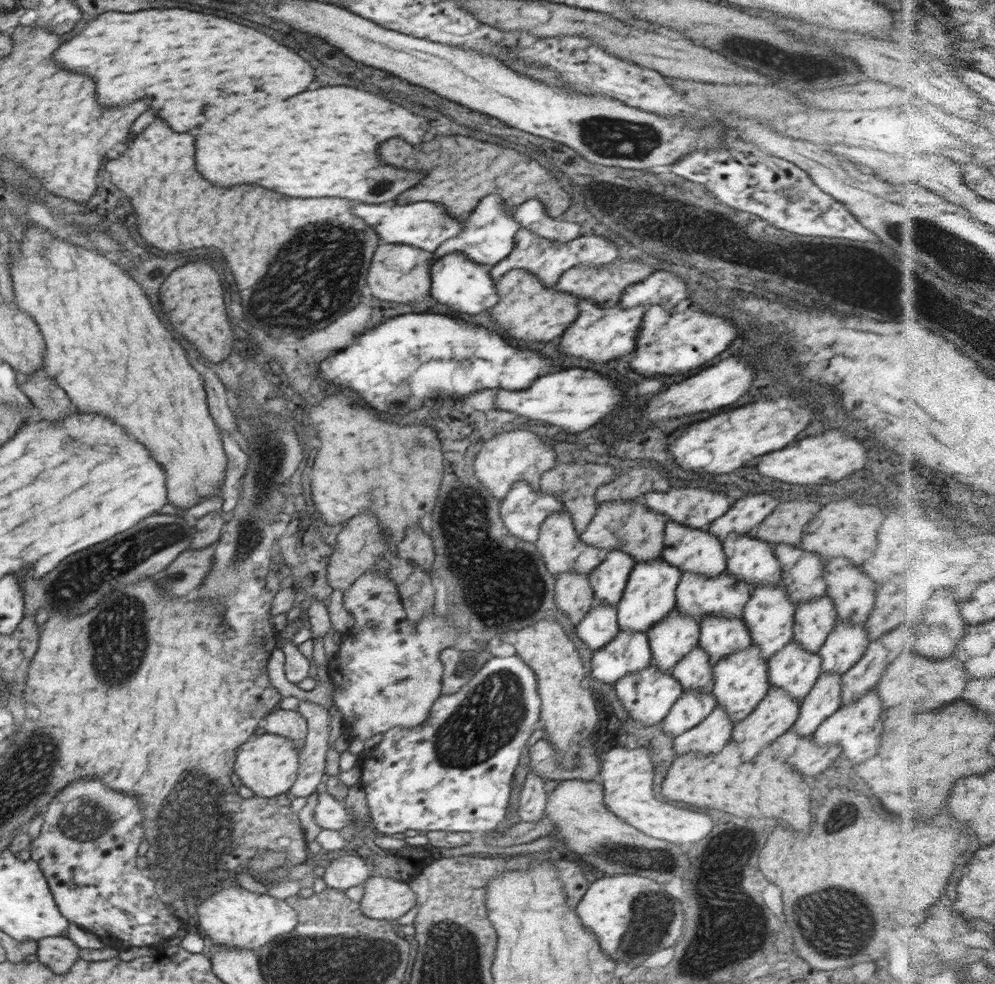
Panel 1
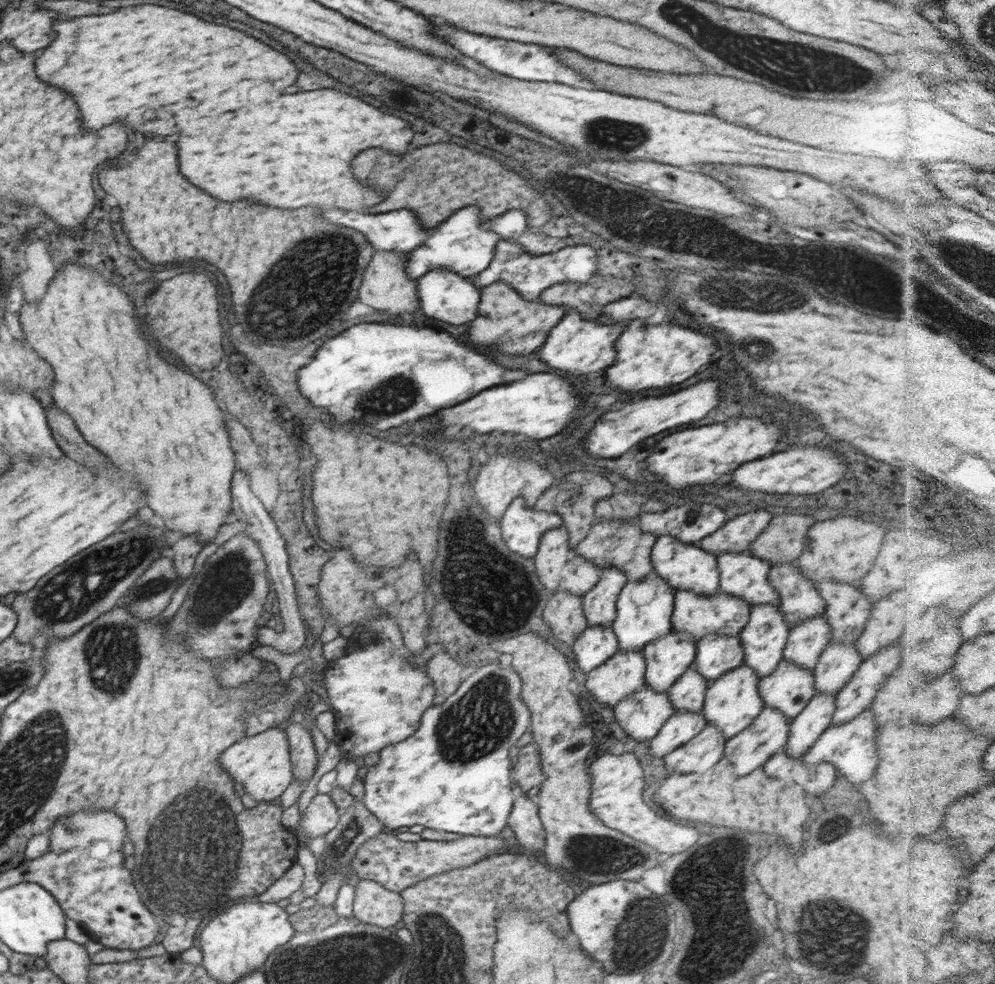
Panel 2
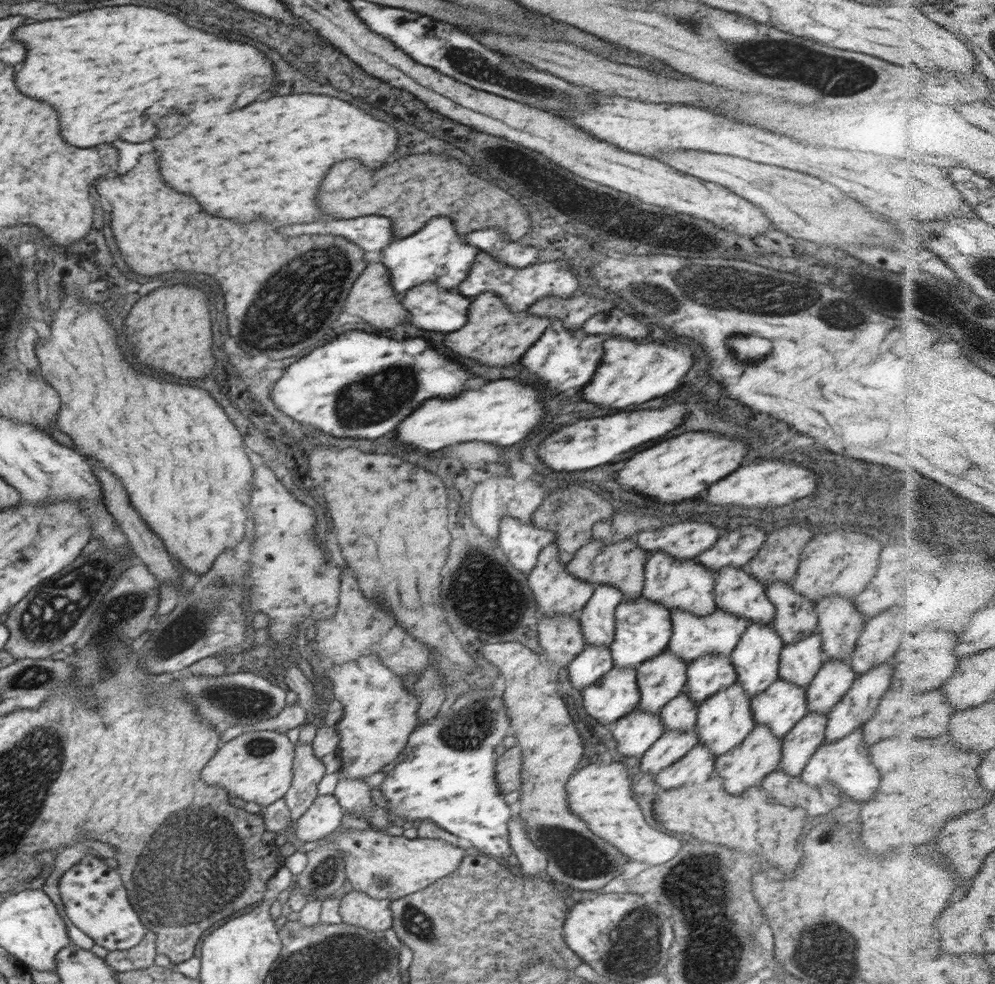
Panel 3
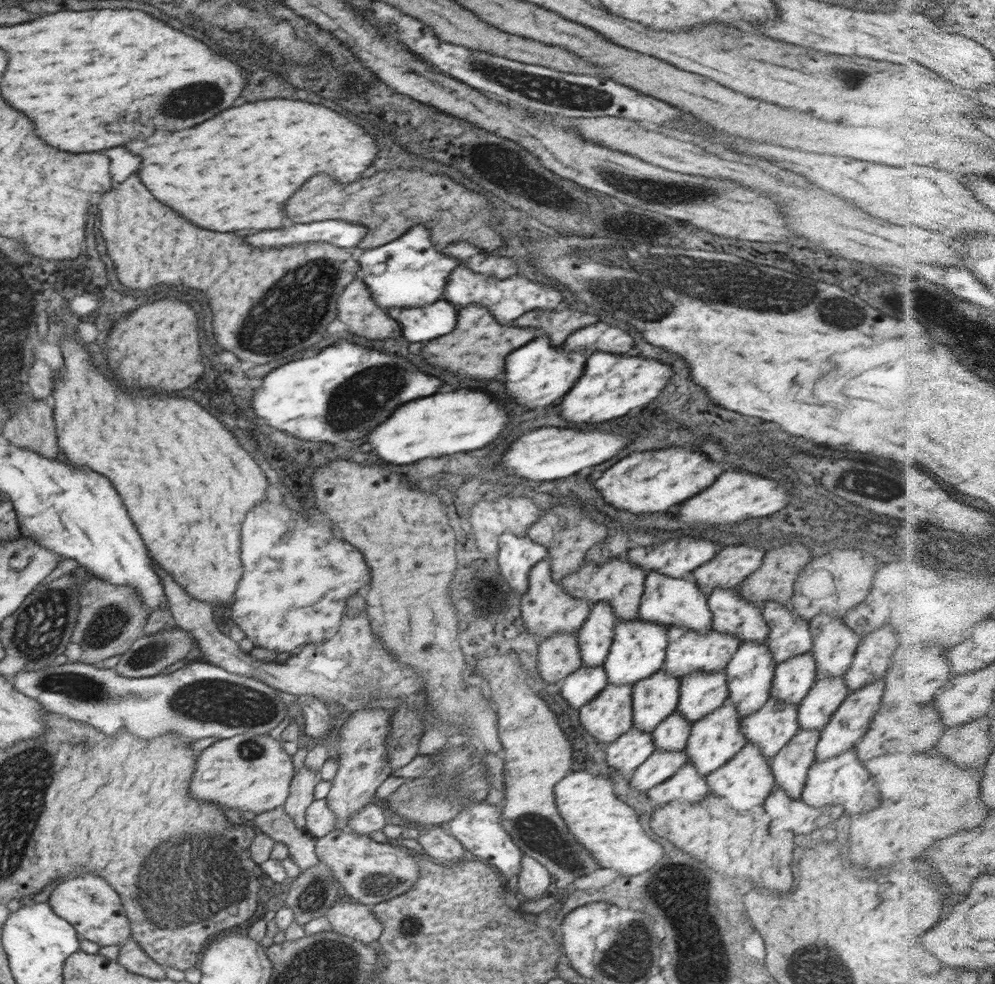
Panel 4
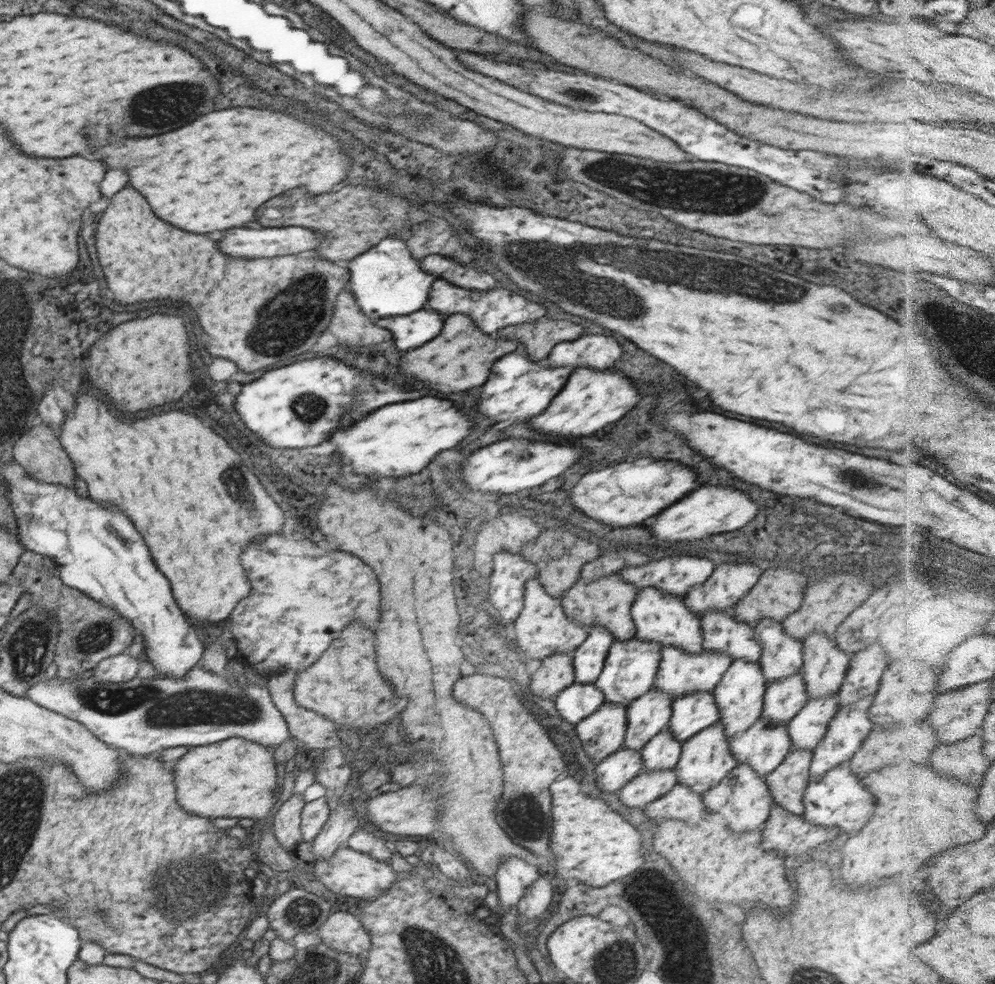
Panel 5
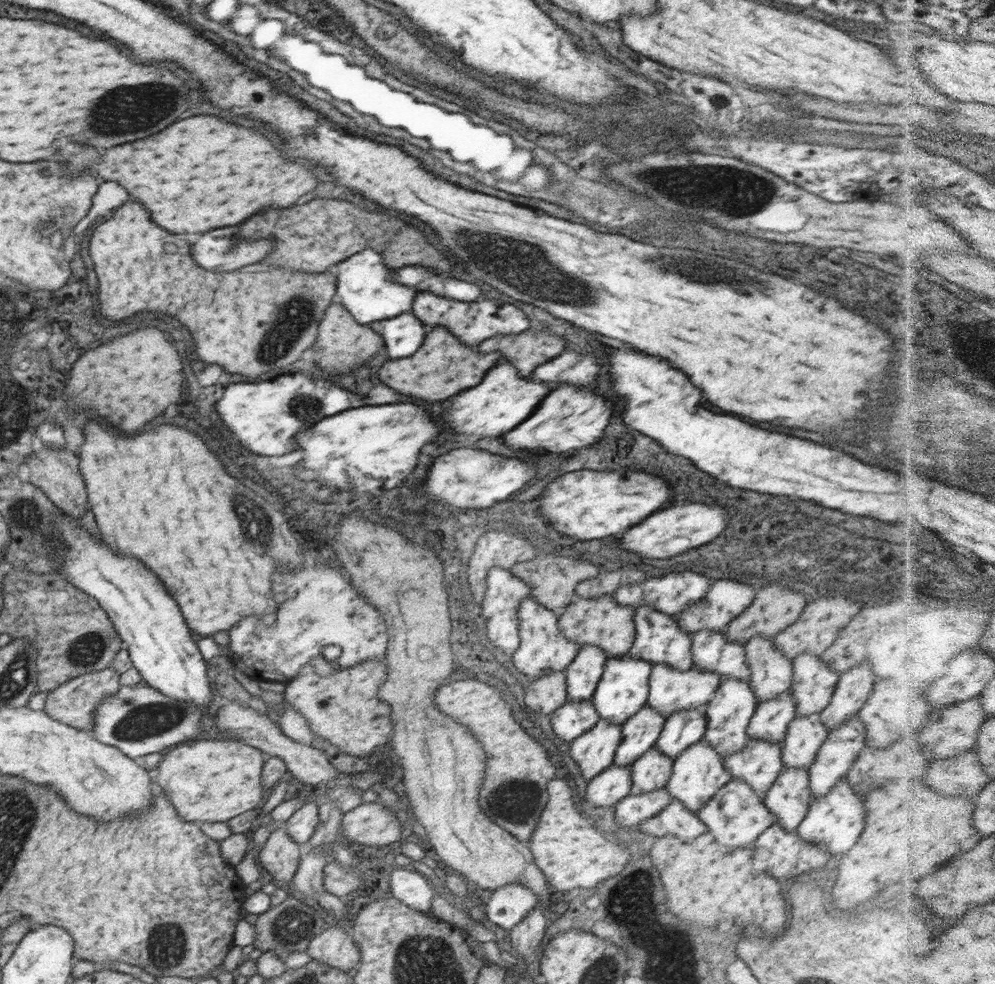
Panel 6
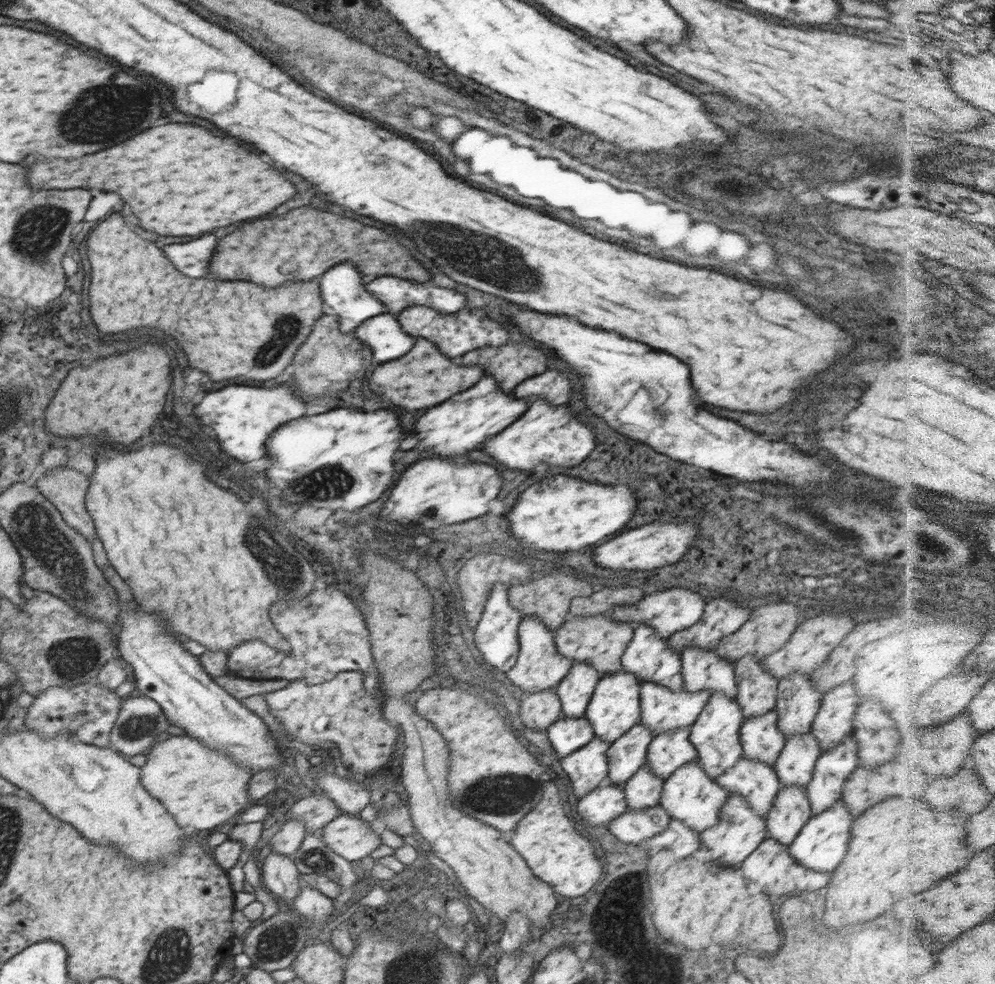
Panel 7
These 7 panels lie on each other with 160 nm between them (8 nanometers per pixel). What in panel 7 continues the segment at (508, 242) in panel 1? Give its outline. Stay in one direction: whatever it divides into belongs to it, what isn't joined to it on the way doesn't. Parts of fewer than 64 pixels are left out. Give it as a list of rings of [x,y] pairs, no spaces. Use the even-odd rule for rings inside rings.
[[[353,262],[334,265],[320,276],[319,289],[325,310],[338,316],[342,332],[353,331],[366,319],[387,312],[386,304],[365,289],[366,282],[367,279],[362,278],[361,272]]]

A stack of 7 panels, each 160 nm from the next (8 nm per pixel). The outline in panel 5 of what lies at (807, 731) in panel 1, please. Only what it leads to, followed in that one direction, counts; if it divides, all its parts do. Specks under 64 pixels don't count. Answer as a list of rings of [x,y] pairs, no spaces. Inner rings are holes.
[[[792,747],[780,766],[765,776],[773,802],[792,814],[802,815],[803,798],[812,779],[809,773],[813,751]]]

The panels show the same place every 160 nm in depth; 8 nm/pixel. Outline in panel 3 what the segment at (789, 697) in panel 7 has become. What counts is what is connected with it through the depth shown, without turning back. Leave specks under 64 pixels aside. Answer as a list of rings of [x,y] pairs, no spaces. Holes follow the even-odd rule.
[[[830,595],[830,597],[826,597],[815,604],[815,612],[818,615],[817,631],[822,637],[822,651],[827,659],[850,662],[856,641],[866,624],[860,611],[856,609],[855,602],[838,595]]]

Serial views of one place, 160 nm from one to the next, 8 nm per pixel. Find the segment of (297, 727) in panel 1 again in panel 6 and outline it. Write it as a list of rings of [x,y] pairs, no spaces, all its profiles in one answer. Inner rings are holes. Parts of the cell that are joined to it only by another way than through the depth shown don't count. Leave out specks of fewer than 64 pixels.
[[[281,819],[276,826],[277,829],[271,833],[257,857],[266,879],[285,887],[287,882],[293,880],[299,867],[302,846],[288,836],[285,819]]]

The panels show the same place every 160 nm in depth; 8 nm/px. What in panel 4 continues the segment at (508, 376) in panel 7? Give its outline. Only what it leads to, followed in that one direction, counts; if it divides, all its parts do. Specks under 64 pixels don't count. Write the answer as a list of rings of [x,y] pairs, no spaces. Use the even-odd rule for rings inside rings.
[[[560,307],[553,310],[542,310],[541,308],[531,310],[513,320],[510,325],[538,328],[542,334],[549,336],[553,346],[562,346],[566,338],[578,329],[596,322],[598,322],[598,315]]]

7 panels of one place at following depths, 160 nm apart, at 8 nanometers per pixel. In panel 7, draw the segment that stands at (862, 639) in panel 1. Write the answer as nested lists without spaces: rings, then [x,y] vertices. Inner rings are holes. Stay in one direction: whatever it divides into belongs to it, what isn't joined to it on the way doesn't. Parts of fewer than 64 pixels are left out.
[[[811,732],[790,736],[773,769],[782,787],[805,787],[813,777],[815,762],[822,750]]]

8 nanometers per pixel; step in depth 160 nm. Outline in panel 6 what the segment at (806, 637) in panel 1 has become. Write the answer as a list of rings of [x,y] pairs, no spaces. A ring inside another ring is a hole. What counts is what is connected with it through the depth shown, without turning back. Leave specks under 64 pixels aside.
[[[789,690],[772,700],[757,704],[746,735],[749,738],[782,743],[788,726],[796,716],[796,705]]]

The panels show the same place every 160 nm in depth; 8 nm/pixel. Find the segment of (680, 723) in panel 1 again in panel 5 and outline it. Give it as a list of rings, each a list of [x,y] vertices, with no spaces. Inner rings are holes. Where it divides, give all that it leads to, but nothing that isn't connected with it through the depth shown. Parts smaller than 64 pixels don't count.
[[[675,768],[641,772],[618,791],[619,799],[627,808],[642,808],[668,794],[677,783]]]

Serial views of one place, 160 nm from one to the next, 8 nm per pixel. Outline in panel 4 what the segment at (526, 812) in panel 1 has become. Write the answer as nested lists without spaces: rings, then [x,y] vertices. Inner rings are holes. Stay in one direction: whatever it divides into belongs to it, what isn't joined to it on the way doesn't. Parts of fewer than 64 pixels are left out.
[[[523,854],[520,873],[518,874],[517,892],[522,899],[538,899],[548,895],[552,882],[550,872],[535,858]]]

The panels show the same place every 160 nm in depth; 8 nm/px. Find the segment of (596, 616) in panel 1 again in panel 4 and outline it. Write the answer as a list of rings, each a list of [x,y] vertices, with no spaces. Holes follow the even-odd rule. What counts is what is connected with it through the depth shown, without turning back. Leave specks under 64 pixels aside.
[[[603,665],[580,666],[564,678],[561,695],[572,708],[580,709],[608,685],[608,677]]]

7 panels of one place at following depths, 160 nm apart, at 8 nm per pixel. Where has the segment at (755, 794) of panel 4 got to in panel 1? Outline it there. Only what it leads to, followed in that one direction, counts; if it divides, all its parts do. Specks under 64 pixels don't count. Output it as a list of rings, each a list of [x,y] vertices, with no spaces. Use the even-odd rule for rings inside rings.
[[[771,687],[758,706],[740,723],[736,723],[732,730],[730,742],[734,740],[742,752],[744,762],[756,758],[756,754],[766,748],[768,744],[772,744],[778,736],[782,736],[788,729],[795,725],[799,715],[799,701],[794,700],[791,694],[786,694],[783,688]]]

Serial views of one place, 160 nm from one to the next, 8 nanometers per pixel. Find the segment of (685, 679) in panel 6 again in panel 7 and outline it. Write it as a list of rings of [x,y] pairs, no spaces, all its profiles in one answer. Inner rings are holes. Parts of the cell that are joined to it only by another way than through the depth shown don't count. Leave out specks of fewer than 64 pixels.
[[[653,682],[641,683],[639,694],[640,699],[640,724],[650,729],[654,737],[668,731],[691,727],[696,722],[698,715],[702,712],[712,692],[701,690],[700,692],[688,692],[687,690],[675,690],[672,692],[665,686],[654,684]]]

